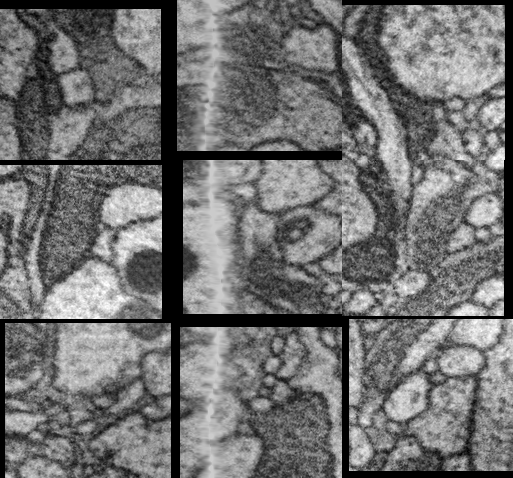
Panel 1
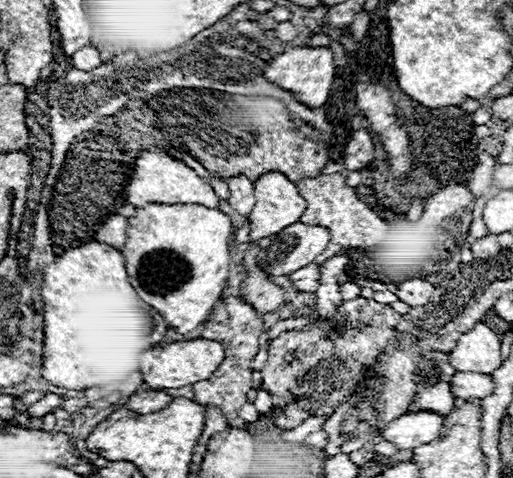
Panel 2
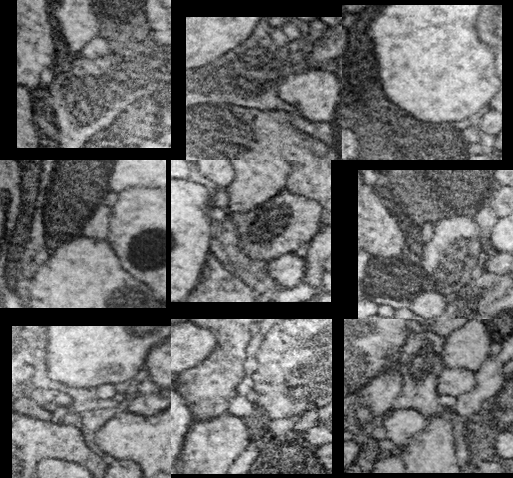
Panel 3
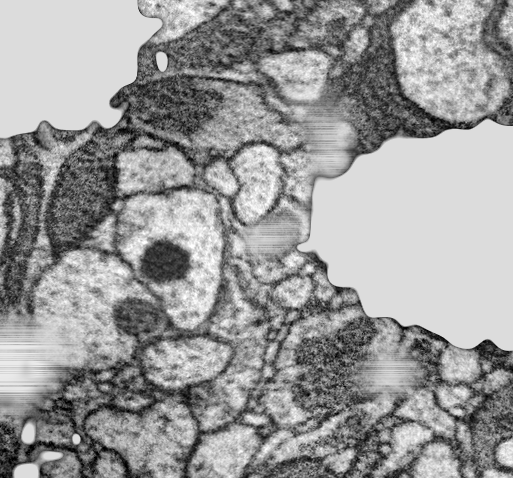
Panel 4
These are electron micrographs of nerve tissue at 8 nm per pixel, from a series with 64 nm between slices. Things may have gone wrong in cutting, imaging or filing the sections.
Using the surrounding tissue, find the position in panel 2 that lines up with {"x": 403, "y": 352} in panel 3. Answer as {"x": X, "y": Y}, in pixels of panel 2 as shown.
{"x": 405, "y": 357}

